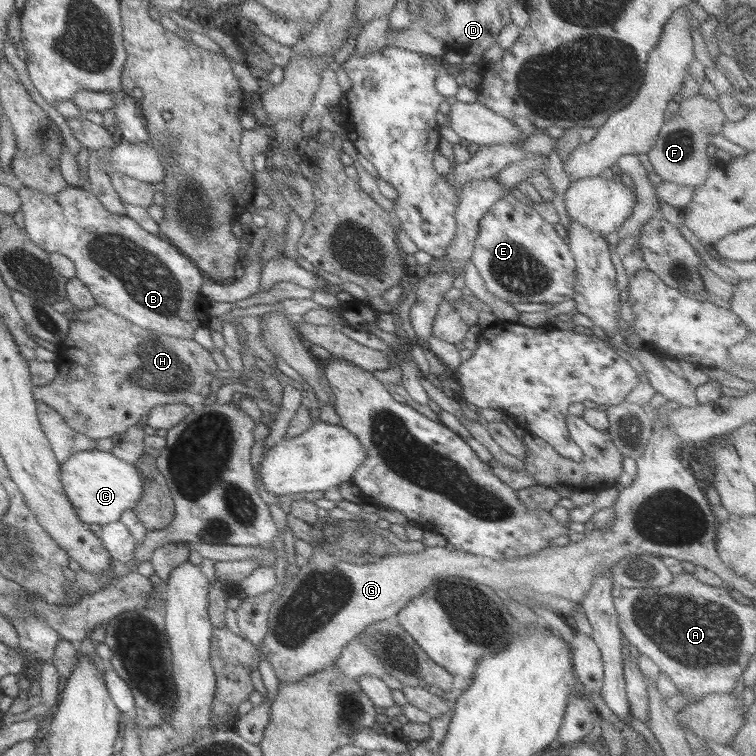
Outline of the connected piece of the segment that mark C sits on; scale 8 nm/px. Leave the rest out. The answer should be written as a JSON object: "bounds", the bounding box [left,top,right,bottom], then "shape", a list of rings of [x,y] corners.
{"bounds":[59,451,143,525],"shape":[[[87,451],[76,452],[66,458],[59,465],[59,480],[63,487],[63,492],[71,503],[77,518],[85,525],[91,524],[107,524],[115,522],[120,514],[132,506],[140,499],[143,490],[143,481],[139,471],[132,465],[115,458],[111,453],[103,451]]]}

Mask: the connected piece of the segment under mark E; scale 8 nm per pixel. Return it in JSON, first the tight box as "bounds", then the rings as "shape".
{"bounds":[470,192,575,305],"shape":[[[509,192],[496,200],[479,219],[470,262],[483,280],[486,291],[495,299],[505,303],[539,303],[555,305],[573,296],[575,282],[575,264],[565,243],[553,229],[524,201],[519,201]]]}

